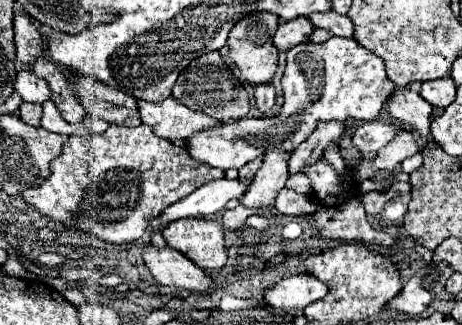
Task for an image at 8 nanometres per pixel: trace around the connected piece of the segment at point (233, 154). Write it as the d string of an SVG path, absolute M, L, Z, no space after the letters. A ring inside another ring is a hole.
M332 36L328 41L321 44L307 42L290 49L287 52L286 71L282 77L282 87L284 87L284 105L282 105L282 111L278 115L262 117L262 119L248 117L248 119L240 119L240 121L230 121L226 127L198 133L192 139L188 139L188 143L186 143L188 153L194 159L200 159L202 163L218 167L222 171L228 171L232 167L240 169L248 161L252 161L260 155L266 155L268 151L292 153L302 141L308 139L308 135L322 121L334 119L334 121L346 123L346 121L374 121L374 119L378 119L384 101L394 91L394 83L386 75L384 61L376 53L364 49L354 38L346 39L338 36Z

